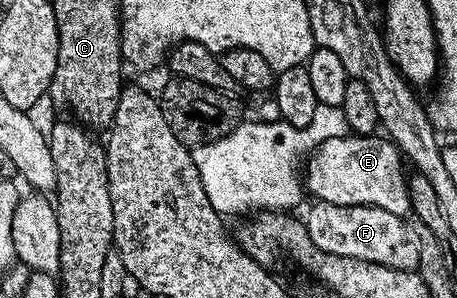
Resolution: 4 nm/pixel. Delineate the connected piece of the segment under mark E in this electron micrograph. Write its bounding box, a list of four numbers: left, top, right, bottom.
[305,132,412,216]

